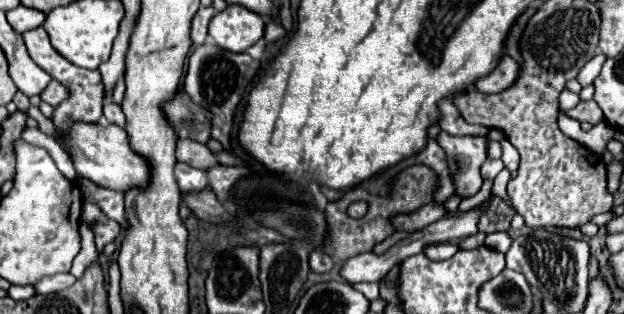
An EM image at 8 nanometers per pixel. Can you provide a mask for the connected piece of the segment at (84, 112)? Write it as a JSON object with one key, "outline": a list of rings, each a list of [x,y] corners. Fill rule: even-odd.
{"outline":[[[43,27],[31,29],[27,33],[23,33],[27,51],[31,55],[31,59],[43,69],[47,71],[53,79],[57,79],[59,83],[63,83],[69,89],[69,99],[65,99],[59,107],[55,107],[55,113],[51,115],[51,121],[55,123],[55,127],[67,127],[67,123],[75,123],[75,121],[83,121],[83,123],[97,123],[101,117],[101,107],[103,107],[103,81],[101,81],[101,73],[99,71],[91,71],[91,69],[81,69],[73,63],[69,63],[65,57],[61,57],[55,47],[49,41],[49,35]]]}

